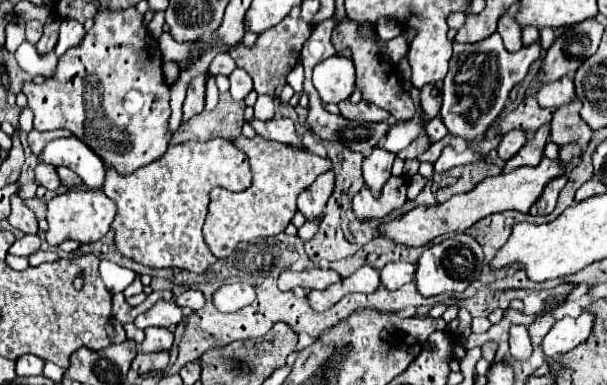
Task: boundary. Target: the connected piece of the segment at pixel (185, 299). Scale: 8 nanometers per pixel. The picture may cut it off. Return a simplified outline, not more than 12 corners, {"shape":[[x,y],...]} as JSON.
{"shape":[[189,288],[175,302],[187,310],[205,306],[201,290]]}

